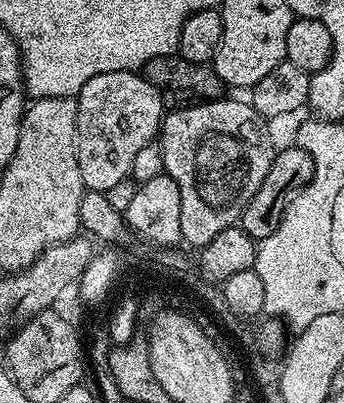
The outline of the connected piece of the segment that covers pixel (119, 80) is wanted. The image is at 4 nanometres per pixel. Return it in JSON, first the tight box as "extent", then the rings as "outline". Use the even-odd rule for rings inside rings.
{"extent":[77,71,165,193],"outline":[[[114,71],[89,77],[79,90],[77,102],[81,181],[86,190],[106,193],[117,185],[117,181],[130,176],[133,157],[158,136],[165,114],[165,100],[142,74]]]}

